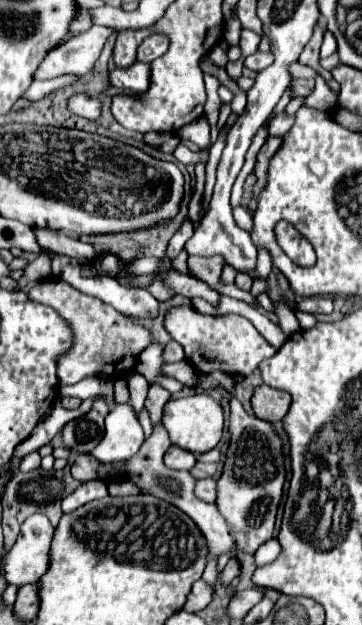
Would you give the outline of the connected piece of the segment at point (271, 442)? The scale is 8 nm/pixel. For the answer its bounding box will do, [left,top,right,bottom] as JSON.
[209,373,285,553]

